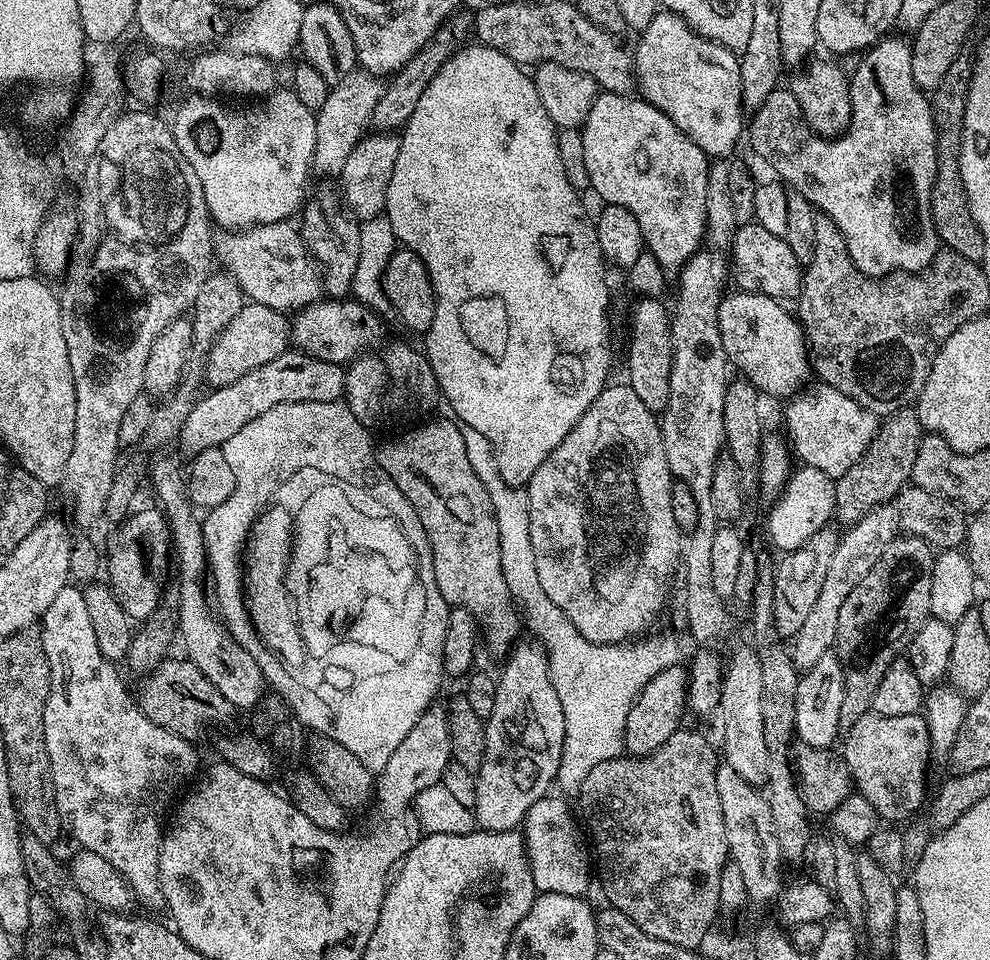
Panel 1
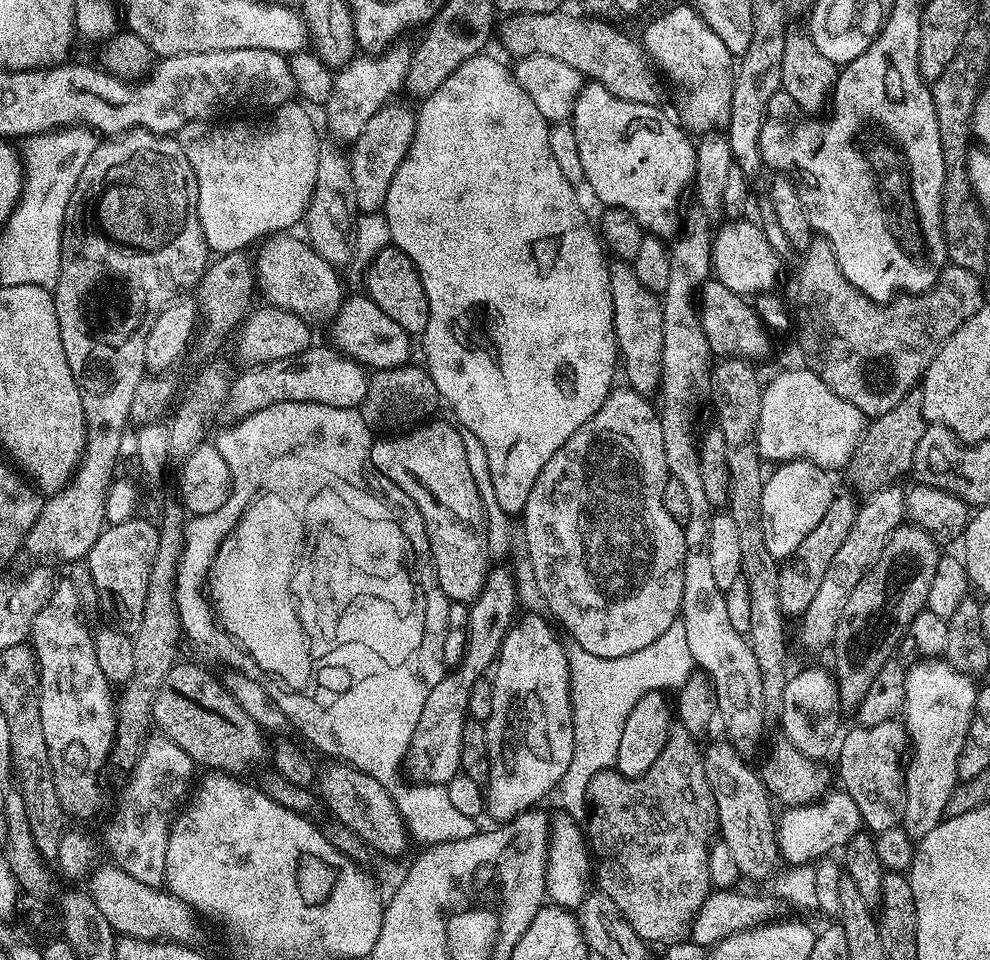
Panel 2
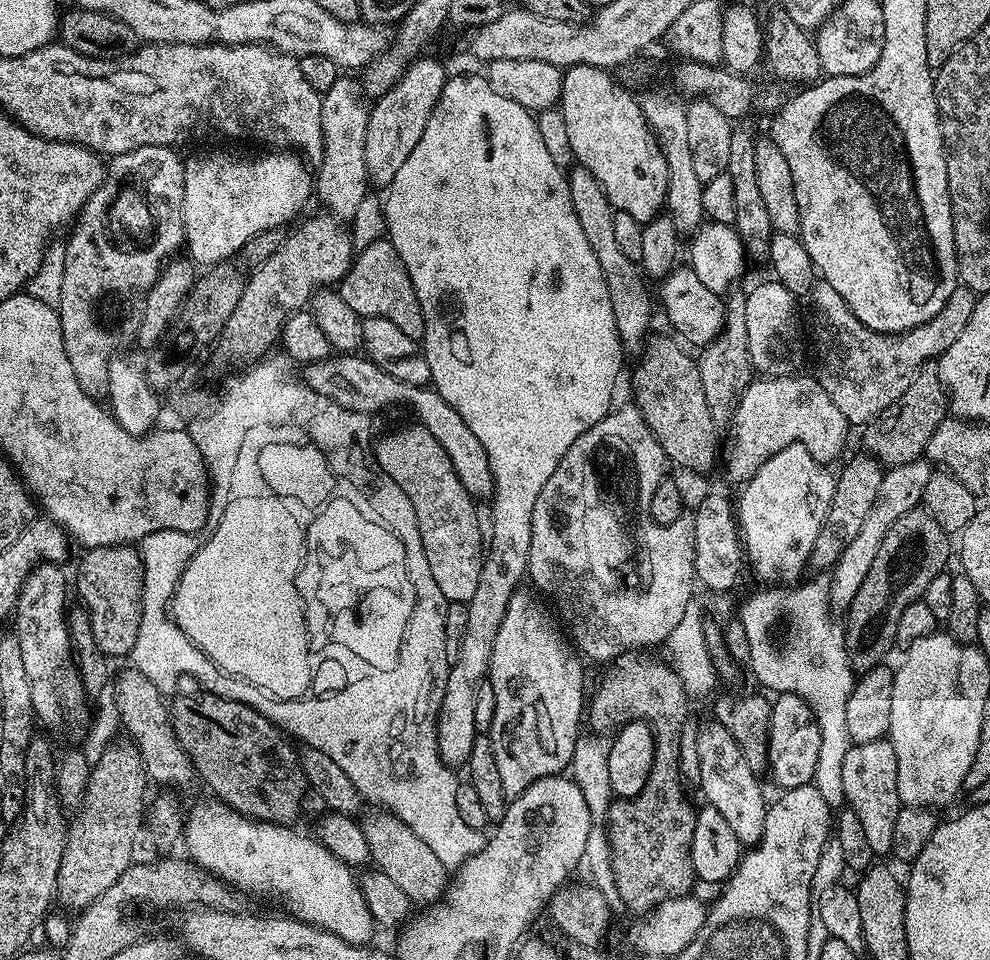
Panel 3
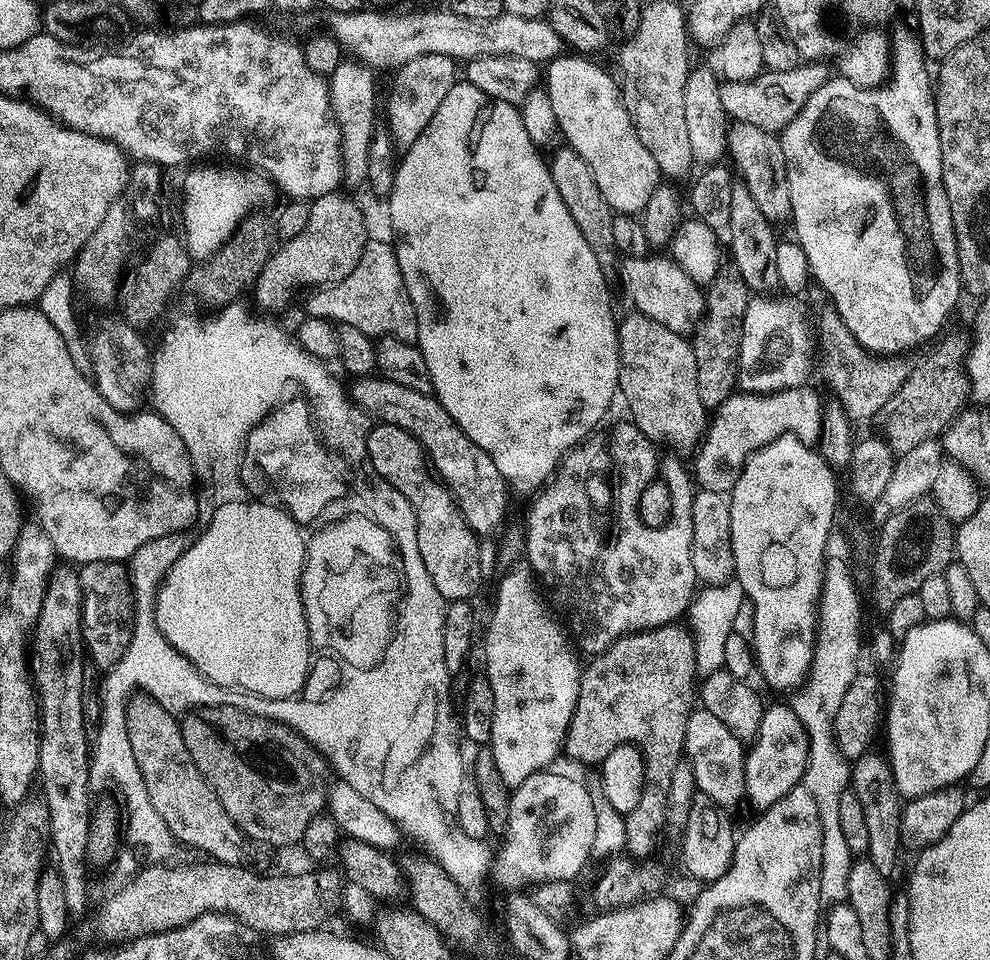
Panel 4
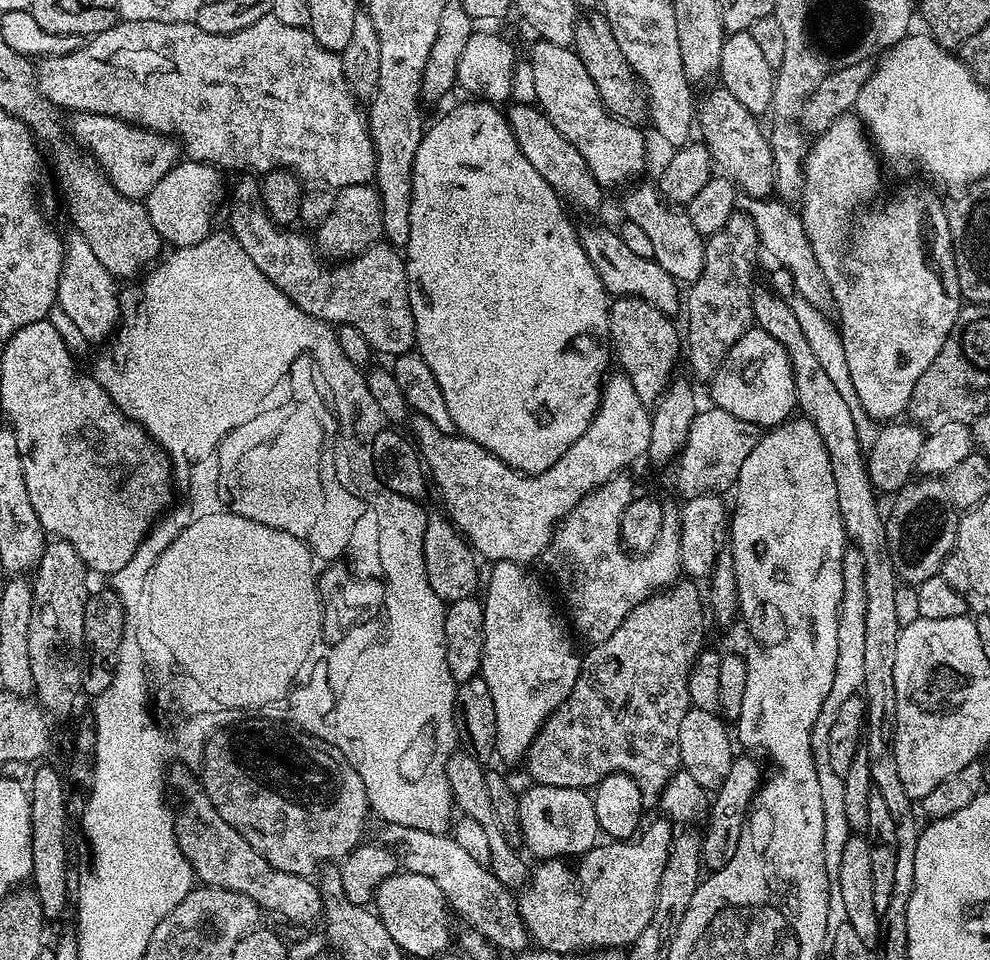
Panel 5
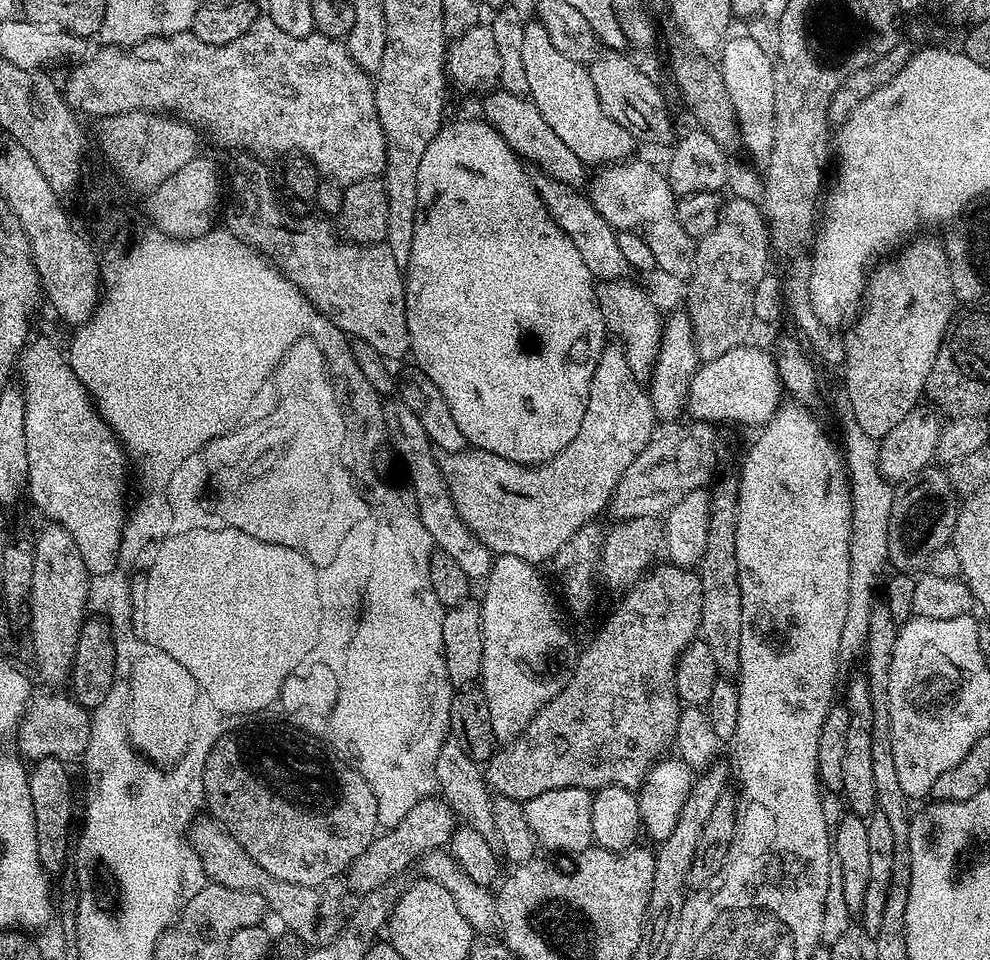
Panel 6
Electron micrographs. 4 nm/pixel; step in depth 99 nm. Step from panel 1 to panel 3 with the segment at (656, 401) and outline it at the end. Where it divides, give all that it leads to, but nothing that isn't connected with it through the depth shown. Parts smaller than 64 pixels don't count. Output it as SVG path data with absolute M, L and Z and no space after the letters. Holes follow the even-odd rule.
M579 166L573 167L567 173L570 186L570 202L574 202L574 214L578 214L578 222L594 249L598 258L598 266L602 266L606 278L606 290L610 290L610 306L614 306L614 322L618 326L621 345L629 353L639 353L644 341L650 335L648 327L652 324L652 300L644 286L645 277L638 267L637 261L626 258L614 235L614 209L606 198L598 178L590 174L590 170ZM573 171L573 172L572 172ZM632 351L632 352L631 352Z

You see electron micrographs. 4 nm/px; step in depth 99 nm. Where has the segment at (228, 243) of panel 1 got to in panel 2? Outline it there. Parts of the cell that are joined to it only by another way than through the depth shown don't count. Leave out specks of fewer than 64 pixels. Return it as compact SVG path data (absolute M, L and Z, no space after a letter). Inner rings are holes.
M277 234L271 238L265 239L260 250L260 257L255 257L254 263L258 273L258 288L269 305L277 308L285 308L294 314L298 314L298 318L302 318L306 323L313 326L319 324L331 325L338 318L340 306L342 303L342 295L340 296L340 280L342 284L342 276L340 276L333 265L326 263L314 249L312 245L300 240L296 234Z

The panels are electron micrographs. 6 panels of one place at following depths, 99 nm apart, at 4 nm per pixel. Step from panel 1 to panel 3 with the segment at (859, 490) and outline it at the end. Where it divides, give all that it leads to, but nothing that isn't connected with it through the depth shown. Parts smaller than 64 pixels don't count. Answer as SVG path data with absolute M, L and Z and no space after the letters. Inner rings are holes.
M935 363L924 364L912 376L910 386L902 393L902 398L888 407L883 416L876 416L863 429L864 448L867 455L879 460L881 465L891 466L919 460L925 455L930 434L949 415L950 405L944 383Z

